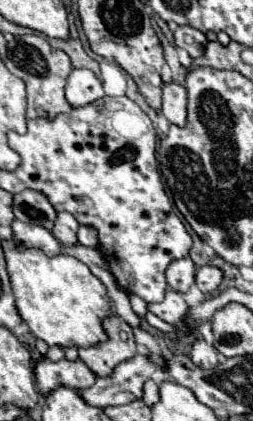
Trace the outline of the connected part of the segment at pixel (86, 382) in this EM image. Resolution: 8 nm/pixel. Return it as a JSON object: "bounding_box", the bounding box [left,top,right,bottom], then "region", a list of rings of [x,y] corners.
{"bounding_box":[35,359,97,395],"region":[[[41,359],[35,367],[35,375],[37,375],[37,391],[47,395],[49,391],[53,391],[57,385],[65,385],[71,389],[89,389],[97,375],[81,361],[49,361],[49,359]]]}

